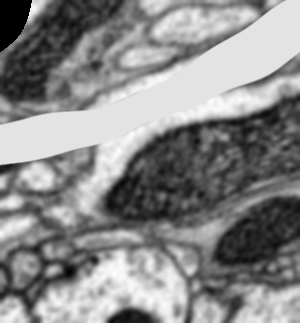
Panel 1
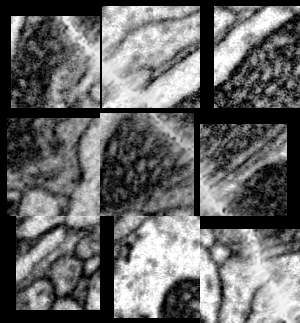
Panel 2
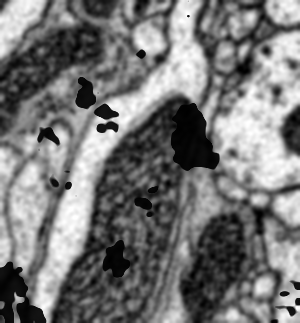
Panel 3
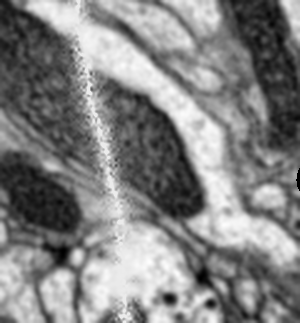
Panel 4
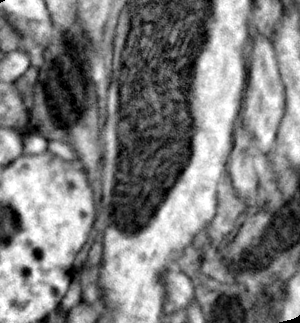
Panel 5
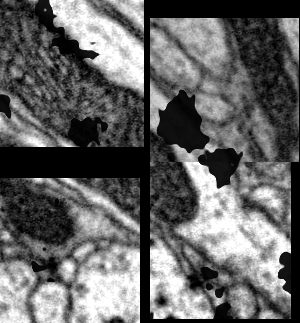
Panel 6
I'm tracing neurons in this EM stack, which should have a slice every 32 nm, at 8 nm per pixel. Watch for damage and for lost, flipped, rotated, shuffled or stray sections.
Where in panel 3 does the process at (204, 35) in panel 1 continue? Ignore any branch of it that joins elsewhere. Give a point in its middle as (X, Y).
(29, 197)

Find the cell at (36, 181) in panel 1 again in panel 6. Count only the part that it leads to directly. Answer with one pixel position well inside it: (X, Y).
(273, 200)

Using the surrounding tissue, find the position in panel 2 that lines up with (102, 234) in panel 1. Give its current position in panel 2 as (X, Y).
(126, 217)

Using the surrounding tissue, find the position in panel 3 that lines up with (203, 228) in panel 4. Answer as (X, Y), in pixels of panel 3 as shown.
(199, 84)

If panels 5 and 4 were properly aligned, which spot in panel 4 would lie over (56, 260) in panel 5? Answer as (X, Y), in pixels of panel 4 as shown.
(185, 286)

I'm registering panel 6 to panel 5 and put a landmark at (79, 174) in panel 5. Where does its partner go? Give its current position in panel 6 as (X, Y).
(114, 245)

